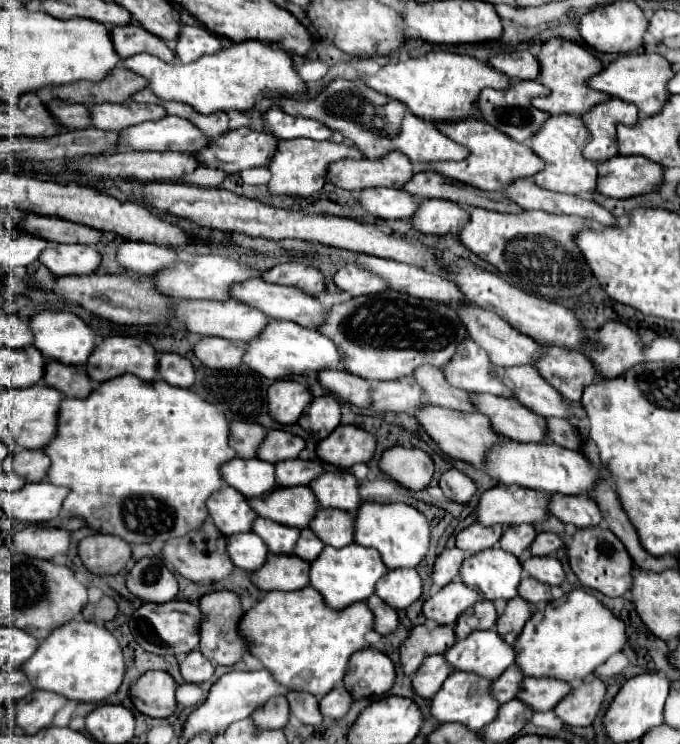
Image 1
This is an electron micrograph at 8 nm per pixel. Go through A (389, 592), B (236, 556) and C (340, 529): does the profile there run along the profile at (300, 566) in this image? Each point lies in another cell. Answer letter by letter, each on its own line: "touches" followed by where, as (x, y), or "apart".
A: apart
B: touches (262, 565)
C: apart

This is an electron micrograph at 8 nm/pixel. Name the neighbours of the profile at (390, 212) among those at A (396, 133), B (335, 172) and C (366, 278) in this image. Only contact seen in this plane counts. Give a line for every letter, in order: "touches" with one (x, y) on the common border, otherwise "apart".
A: apart
B: touches (379, 186)
C: apart

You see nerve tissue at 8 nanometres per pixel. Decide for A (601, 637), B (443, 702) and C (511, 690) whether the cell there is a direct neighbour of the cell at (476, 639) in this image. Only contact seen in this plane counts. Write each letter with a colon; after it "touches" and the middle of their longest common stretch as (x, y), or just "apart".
A: touches (516, 652)
B: touches (475, 673)
C: touches (504, 671)

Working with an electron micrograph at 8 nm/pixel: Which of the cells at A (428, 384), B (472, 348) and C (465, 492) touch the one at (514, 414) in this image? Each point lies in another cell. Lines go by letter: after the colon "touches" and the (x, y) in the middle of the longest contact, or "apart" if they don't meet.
A: touches (473, 402)
B: touches (492, 394)
C: apart

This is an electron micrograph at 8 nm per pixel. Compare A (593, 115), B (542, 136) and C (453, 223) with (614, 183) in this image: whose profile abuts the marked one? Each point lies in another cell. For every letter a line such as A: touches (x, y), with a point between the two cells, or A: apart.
A: touches (607, 158)
B: touches (597, 175)
C: apart

